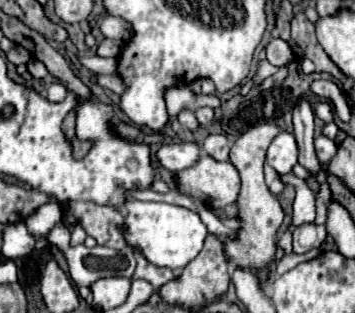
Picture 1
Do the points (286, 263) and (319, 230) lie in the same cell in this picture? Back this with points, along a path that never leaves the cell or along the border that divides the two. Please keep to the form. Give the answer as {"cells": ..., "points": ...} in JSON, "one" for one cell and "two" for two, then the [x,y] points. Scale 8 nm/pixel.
{"cells":"two","points":[[292,251],[297,254],[303,254],[307,253],[307,251],[310,251],[312,248],[320,248]]}

